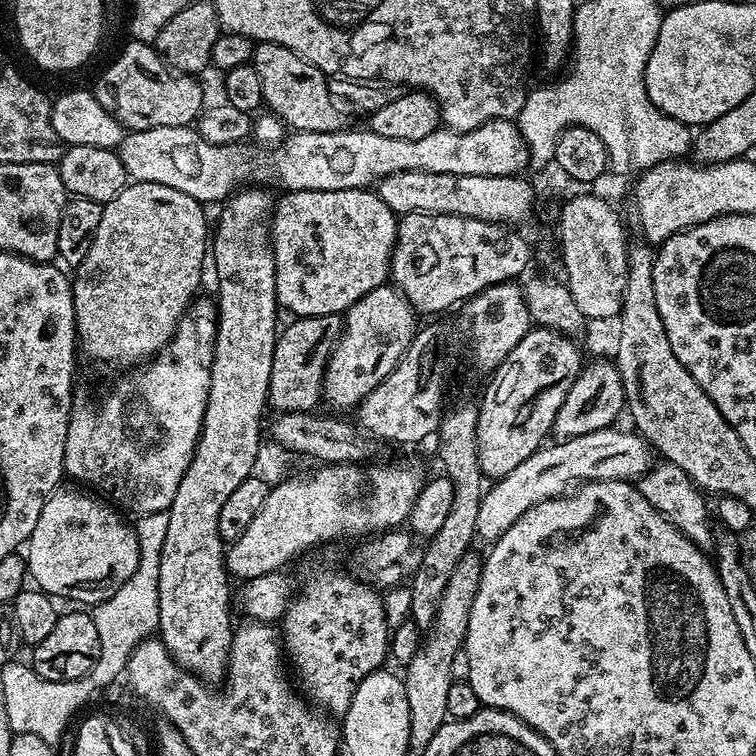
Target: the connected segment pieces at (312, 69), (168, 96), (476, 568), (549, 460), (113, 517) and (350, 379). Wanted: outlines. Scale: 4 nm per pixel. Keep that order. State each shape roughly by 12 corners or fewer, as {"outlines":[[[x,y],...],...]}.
{"outlines":[[[281,44],[250,61],[289,129],[339,132],[329,77]],[[128,42],[97,78],[98,102],[125,129],[195,125],[192,74],[151,43]],[[464,556],[406,665],[409,753],[449,719],[450,662],[464,647],[481,557]],[[620,426],[545,443],[485,491],[477,537],[581,482],[636,482],[654,452]],[[61,486],[26,541],[27,575],[95,606],[138,570],[111,503]],[[391,283],[358,298],[323,403],[355,410],[398,366],[417,313]]]}

